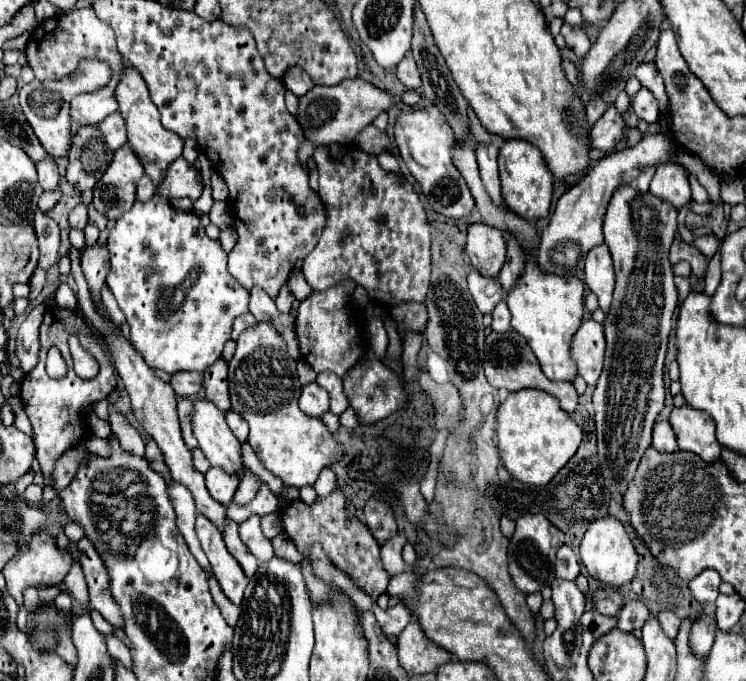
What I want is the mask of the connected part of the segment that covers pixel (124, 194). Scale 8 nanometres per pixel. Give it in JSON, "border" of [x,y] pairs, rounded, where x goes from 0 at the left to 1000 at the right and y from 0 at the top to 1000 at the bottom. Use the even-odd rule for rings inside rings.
{"border":[[[173,213],[157,219],[149,242],[125,275],[127,307],[146,322],[160,322],[176,307],[181,295],[181,275],[192,254],[192,242]]]}

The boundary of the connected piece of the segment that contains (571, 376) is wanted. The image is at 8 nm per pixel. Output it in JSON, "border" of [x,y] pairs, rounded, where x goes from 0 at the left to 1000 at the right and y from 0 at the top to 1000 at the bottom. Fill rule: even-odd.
{"border":[[[706,383],[701,407],[693,413],[693,421],[677,439],[685,457],[685,483],[704,495],[731,554],[739,559],[768,562],[773,554],[773,536],[765,524],[765,501],[784,460],[782,427],[784,419],[773,407],[763,410],[749,404],[731,404],[717,383]]]}

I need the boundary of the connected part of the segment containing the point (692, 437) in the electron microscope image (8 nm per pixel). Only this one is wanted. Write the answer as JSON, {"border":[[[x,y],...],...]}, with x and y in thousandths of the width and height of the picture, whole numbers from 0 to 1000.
{"border":[[[924,595],[905,598],[899,604],[897,621],[908,639],[910,659],[934,665],[942,677],[961,677],[966,668],[966,653],[958,645],[956,615],[945,604],[926,601]]]}

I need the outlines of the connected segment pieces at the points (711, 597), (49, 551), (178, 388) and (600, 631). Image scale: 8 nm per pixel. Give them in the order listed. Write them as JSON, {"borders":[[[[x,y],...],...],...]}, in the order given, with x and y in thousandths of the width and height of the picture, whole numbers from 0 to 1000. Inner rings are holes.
{"borders":[[[[942,838],[937,841],[934,847],[929,847],[924,853],[924,865],[929,871],[929,877],[940,885],[940,888],[948,888],[948,885],[956,885],[964,874],[964,856],[966,856],[966,847],[961,838]]],[[[55,777],[55,780],[44,783],[42,794],[31,806],[25,806],[20,812],[20,818],[4,833],[4,844],[9,850],[9,868],[17,874],[17,880],[23,885],[28,885],[34,862],[39,862],[39,859],[44,859],[44,862],[52,862],[52,859],[79,859],[87,850],[87,844],[92,841],[95,827],[98,827],[95,812],[79,806],[79,800],[68,789],[68,783],[63,777]]],[[[243,545],[243,548],[235,548],[229,554],[227,565],[232,568],[232,574],[240,583],[261,583],[272,571],[272,551],[269,548]]],[[[790,894],[779,906],[779,918],[784,927],[792,927],[798,938],[803,938],[827,921],[827,906],[814,906],[814,903],[800,900],[800,894]]]]}

